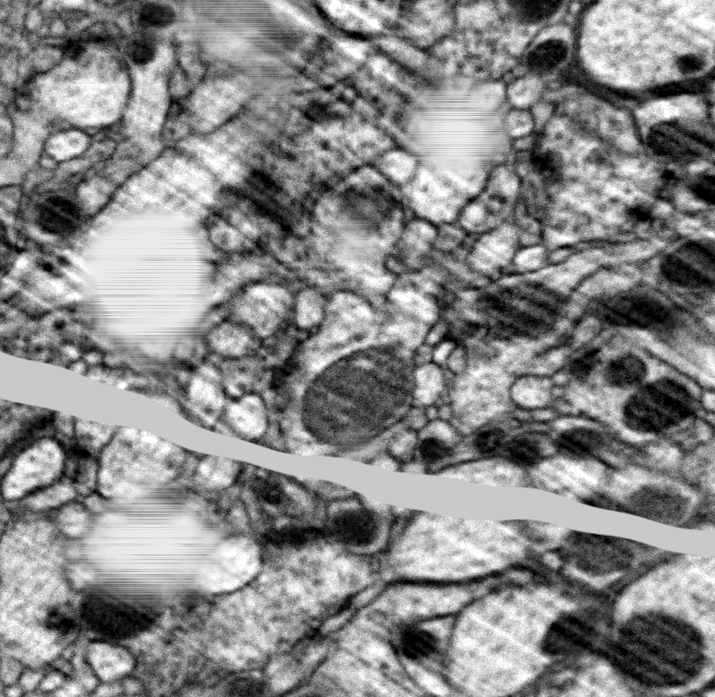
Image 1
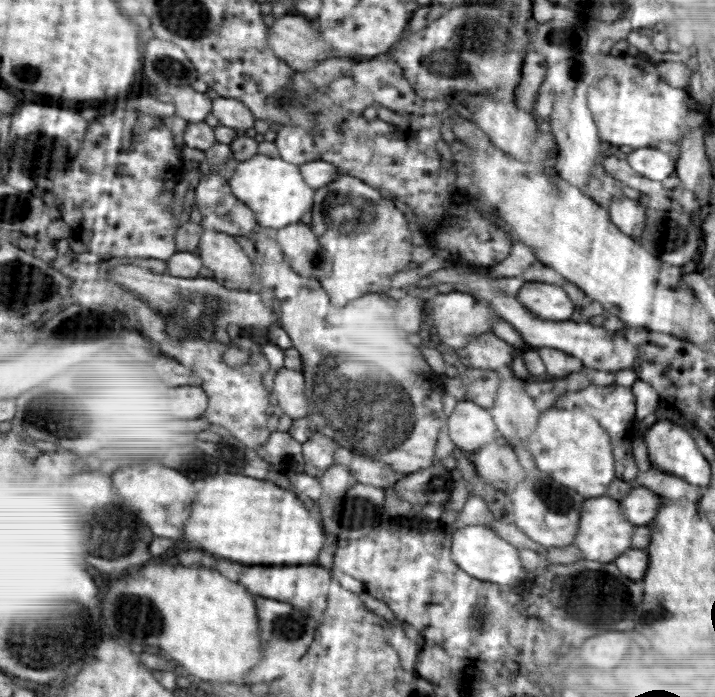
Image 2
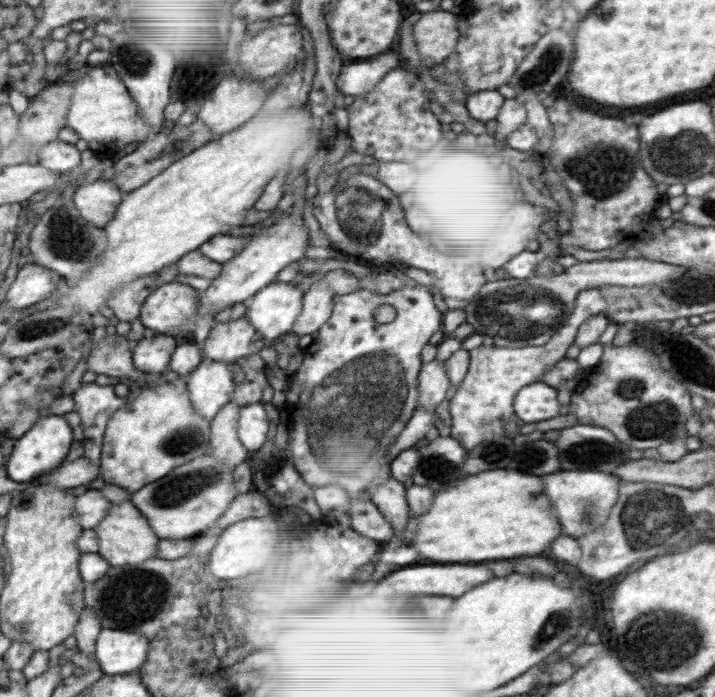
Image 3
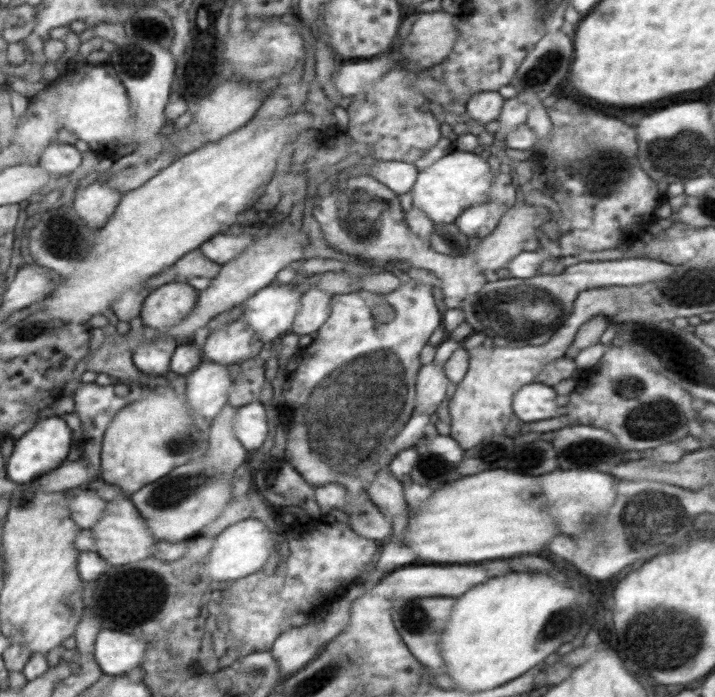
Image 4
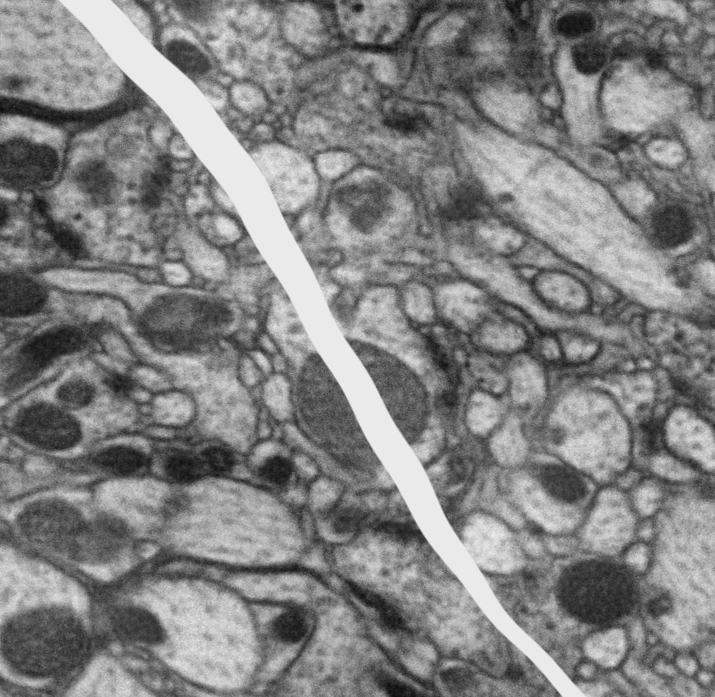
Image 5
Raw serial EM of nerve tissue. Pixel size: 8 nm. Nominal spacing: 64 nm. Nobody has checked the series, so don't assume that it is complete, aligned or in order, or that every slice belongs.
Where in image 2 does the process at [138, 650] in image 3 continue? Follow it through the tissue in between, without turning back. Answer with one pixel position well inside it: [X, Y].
[606, 652]

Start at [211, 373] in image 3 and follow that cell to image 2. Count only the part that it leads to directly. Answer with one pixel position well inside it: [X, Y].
[516, 416]

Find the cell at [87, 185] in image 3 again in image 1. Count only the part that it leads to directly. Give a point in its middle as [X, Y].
[94, 193]

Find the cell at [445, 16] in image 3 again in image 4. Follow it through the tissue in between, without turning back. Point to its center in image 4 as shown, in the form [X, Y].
[432, 40]

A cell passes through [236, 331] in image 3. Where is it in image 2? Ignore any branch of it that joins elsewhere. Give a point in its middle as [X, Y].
[488, 352]

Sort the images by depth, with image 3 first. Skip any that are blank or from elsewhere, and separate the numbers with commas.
3, 4, 5, 1, 2

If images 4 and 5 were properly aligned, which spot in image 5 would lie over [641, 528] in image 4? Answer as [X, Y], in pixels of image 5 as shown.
[63, 535]

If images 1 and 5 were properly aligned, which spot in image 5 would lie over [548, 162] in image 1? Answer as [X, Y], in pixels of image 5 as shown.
[155, 184]

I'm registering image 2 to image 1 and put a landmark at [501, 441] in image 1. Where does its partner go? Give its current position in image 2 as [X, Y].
[216, 454]

